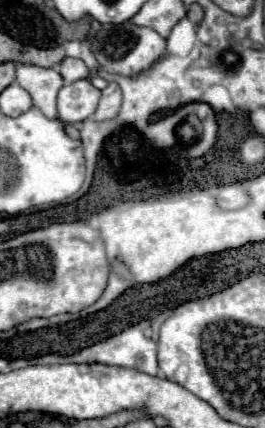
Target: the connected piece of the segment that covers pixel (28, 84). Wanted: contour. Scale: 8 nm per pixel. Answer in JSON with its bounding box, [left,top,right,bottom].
[16,65,64,119]

